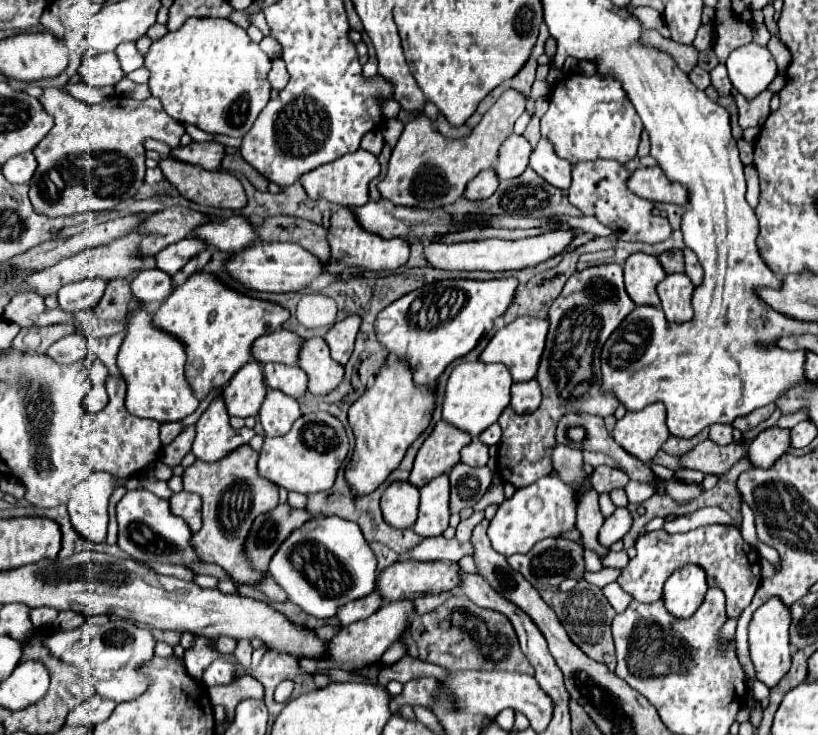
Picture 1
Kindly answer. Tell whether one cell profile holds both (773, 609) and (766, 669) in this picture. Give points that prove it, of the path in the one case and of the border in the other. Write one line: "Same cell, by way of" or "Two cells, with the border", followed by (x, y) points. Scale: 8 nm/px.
Same cell, by way of (767, 669)

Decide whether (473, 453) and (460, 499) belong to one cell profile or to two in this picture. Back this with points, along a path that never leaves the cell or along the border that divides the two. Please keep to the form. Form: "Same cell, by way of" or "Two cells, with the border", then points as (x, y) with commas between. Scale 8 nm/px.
Two cells, with the border (460, 462), (463, 462), (465, 463), (465, 465), (470, 465), (473, 467), (487, 466)

